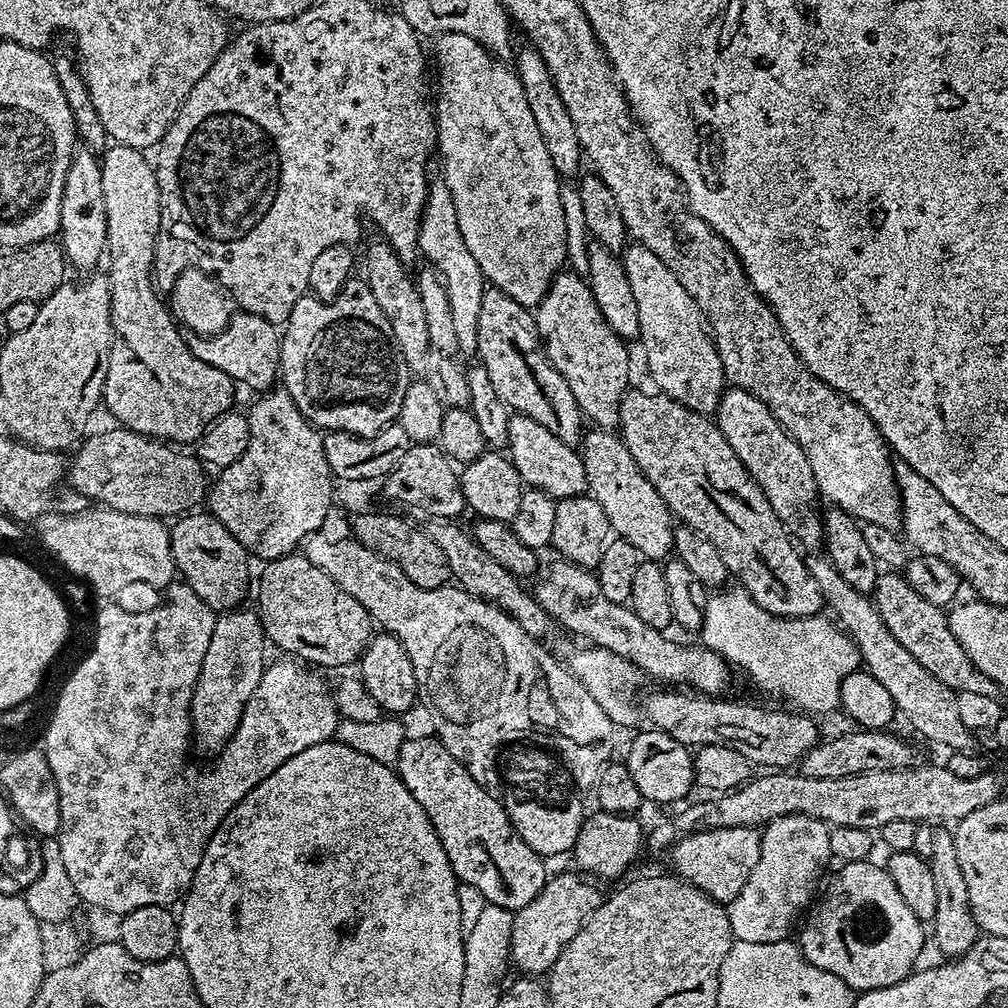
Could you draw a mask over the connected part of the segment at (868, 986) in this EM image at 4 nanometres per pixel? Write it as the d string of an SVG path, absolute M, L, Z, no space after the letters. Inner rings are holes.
M859 860L837 867L828 889L823 889L811 905L798 939L800 952L809 964L838 974L857 994L894 986L911 976L924 940L926 944L925 925L906 906L890 874L872 863Z

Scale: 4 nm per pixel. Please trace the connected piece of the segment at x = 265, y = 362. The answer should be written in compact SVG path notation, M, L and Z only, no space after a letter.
M240 310L216 336L192 334L187 337L187 342L194 358L206 362L206 366L214 366L214 370L222 370L237 385L245 384L246 387L253 388L256 394L263 394L278 380L280 338L281 333L277 325L266 322L261 316L255 316L252 312Z

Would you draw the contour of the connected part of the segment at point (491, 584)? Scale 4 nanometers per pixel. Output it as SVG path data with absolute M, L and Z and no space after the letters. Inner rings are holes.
M442 520L439 522L429 523L426 531L430 538L440 542L442 554L446 554L448 559L448 571L451 579L455 581L464 591L476 596L479 600L486 600L490 604L495 604L497 608L508 613L513 620L522 626L522 630L528 636L544 638L551 628L554 628L554 621L548 617L546 610L536 601L535 595L523 588L521 581L510 570L502 570L486 550L482 550L472 539L467 531L464 532L459 528L456 520Z

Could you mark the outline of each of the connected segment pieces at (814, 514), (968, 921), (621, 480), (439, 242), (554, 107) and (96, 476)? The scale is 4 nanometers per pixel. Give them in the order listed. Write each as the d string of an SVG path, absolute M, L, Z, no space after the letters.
M729 387L725 391L714 413L714 421L743 466L753 476L754 482L765 494L766 501L770 502L792 540L800 546L805 544L808 547L805 549L819 549L824 543L822 508L820 512L816 505L818 493L814 474L798 442L788 436L787 430L774 418L774 414L770 414L770 410L761 400L741 388Z
M934 831L934 854L927 857L928 868L934 874L934 918L930 921L930 940L936 943L941 957L962 956L978 938L976 919L970 910L970 893L966 890L966 878L962 878L962 866L958 866L956 838L951 831Z
M612 430L585 431L582 437L582 455L588 492L600 503L602 510L606 510L612 532L637 548L643 559L667 561L674 552L674 517L658 490L640 472L621 437Z
M436 178L431 181L428 201L420 216L416 246L419 255L425 256L428 259L425 261L444 277L446 294L450 294L450 311L458 334L460 352L475 353L478 342L478 314L482 311L482 294L486 281L474 254L470 254L470 246L466 246L466 238L462 238L462 230L458 226L458 210L454 210L454 198L443 179Z
M531 46L517 51L514 56L514 71L520 85L524 87L526 102L530 106L530 114L534 114L534 122L538 125L538 134L542 134L542 143L546 145L546 154L554 162L554 170L565 181L572 182L581 175L580 160L582 164L582 153L578 142L578 133L574 131L574 121L570 119L566 105L558 95L554 86L554 78L550 78L550 70L546 70L546 62L542 62L542 54Z
M123 426L90 436L75 449L76 457L66 468L66 480L71 491L73 488L78 495L97 500L97 505L122 514L174 518L189 513L207 497L210 480L195 455L176 452Z

